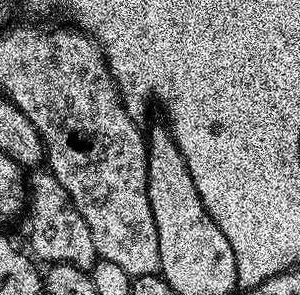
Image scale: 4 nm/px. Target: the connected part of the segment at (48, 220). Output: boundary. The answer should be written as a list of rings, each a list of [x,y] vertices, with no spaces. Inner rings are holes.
[[[36,169],[32,174],[35,175],[29,178],[29,197],[25,207],[30,253],[40,263],[73,264],[73,268],[91,271],[99,253],[93,244],[93,232],[89,232],[89,224],[85,224],[81,212],[77,212],[69,192],[65,192],[65,188],[61,188],[61,184],[46,169]]]

